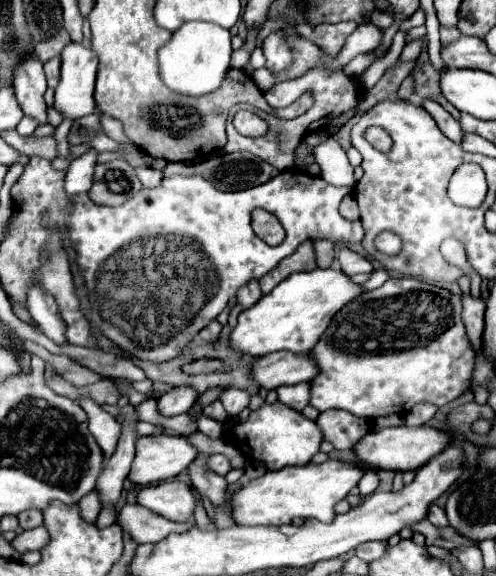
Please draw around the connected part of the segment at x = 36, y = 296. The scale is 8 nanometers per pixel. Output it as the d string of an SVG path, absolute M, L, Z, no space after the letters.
M32 287L28 291L28 313L32 315L32 319L40 325L40 331L44 335L48 335L54 343L64 343L64 333L66 333L66 323L60 317L58 305L54 301L52 295L48 295L46 291Z

